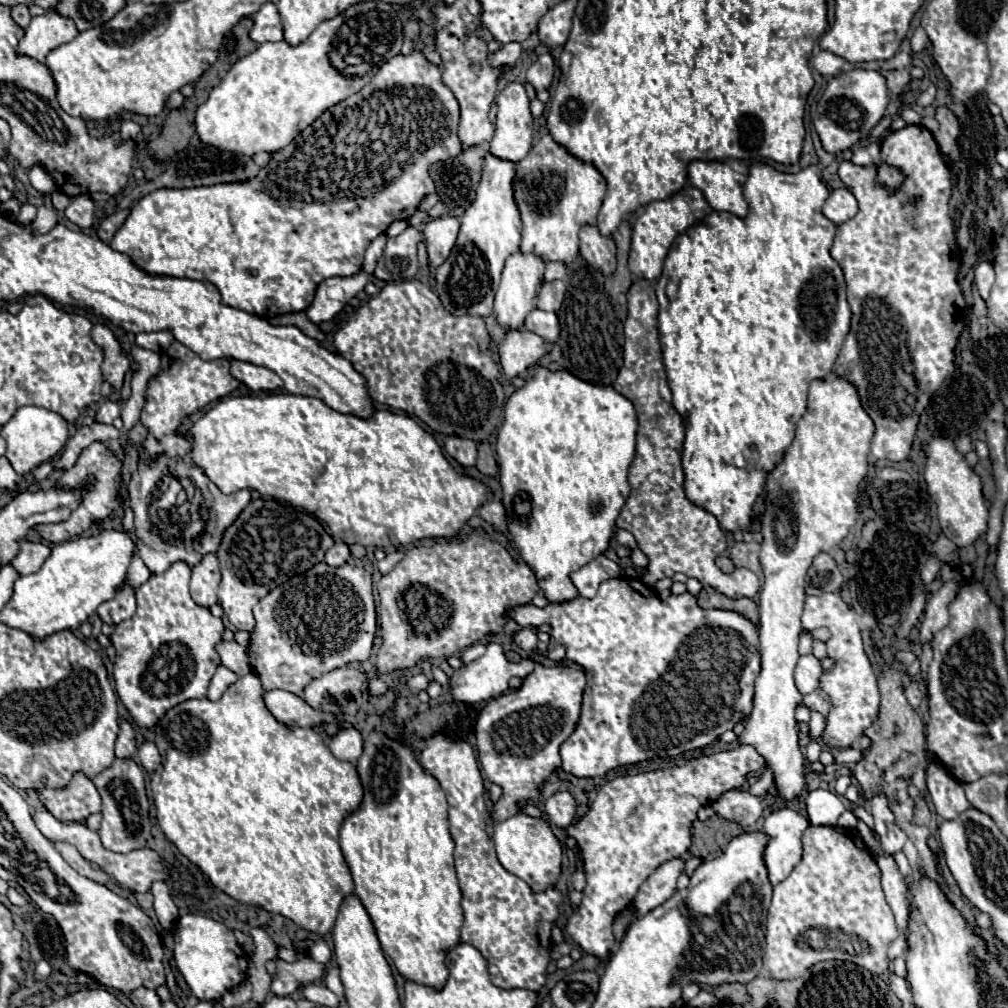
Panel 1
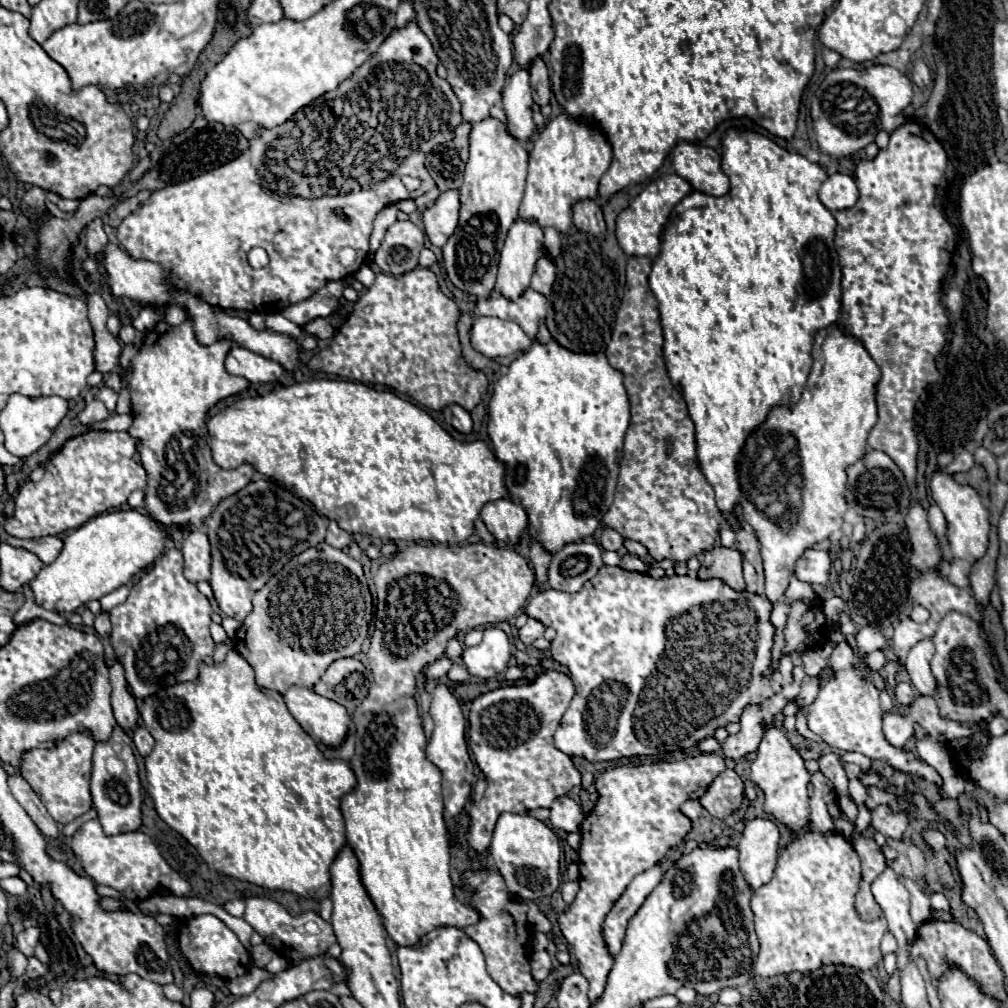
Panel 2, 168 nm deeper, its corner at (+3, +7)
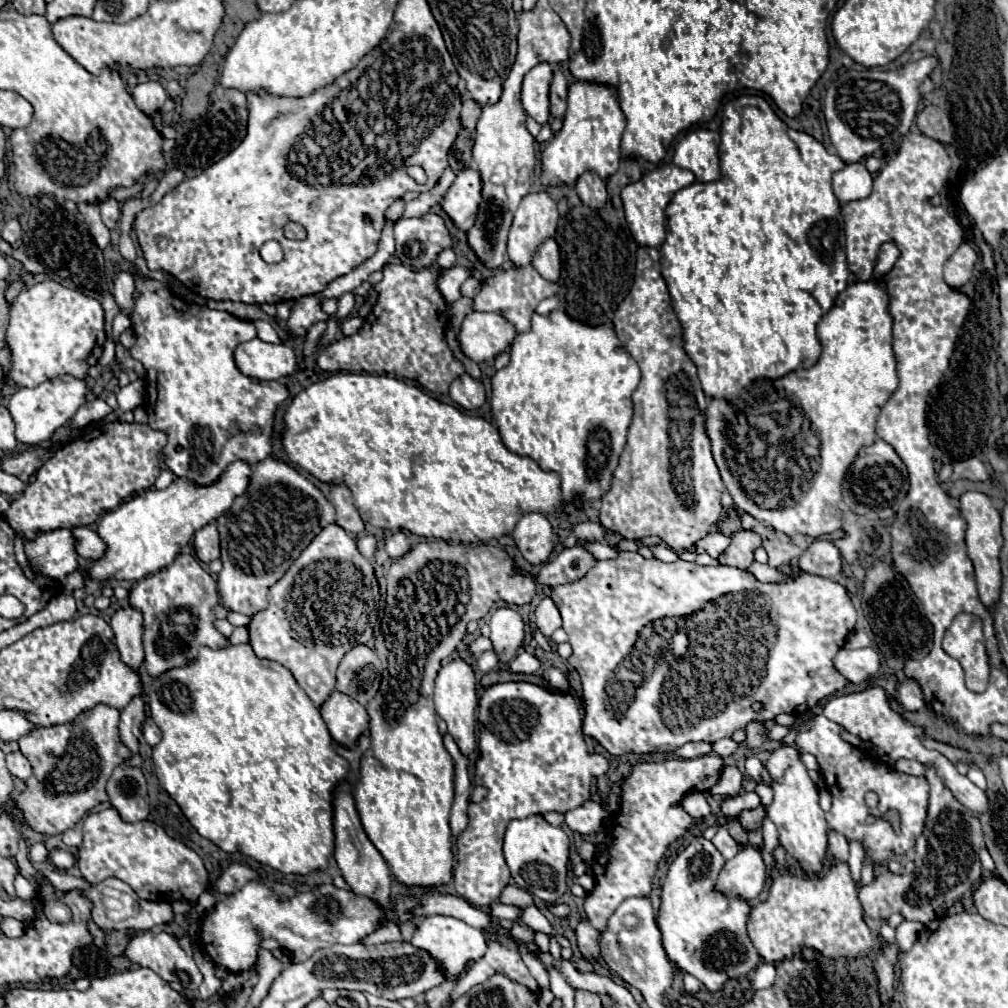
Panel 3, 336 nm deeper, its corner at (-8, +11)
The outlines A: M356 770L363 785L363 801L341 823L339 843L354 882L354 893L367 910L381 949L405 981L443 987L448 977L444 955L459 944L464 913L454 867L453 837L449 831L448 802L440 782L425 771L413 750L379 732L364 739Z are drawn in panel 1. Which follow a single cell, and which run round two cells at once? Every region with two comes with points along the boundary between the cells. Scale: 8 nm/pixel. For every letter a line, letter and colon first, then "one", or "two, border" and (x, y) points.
A: one

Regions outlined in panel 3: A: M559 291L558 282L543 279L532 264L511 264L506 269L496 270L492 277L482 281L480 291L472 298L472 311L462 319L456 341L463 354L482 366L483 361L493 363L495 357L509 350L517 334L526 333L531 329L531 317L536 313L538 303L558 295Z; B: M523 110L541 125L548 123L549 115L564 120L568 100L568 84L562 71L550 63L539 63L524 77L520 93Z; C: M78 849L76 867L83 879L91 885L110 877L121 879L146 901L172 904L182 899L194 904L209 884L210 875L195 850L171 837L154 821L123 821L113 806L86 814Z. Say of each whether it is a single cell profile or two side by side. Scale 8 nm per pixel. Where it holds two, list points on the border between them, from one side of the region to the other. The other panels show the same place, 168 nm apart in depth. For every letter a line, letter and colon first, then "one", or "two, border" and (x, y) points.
A: two, border (472, 310), (491, 311), (500, 314), (517, 333)
B: two, border (554, 67), (548, 92), (550, 113)
C: one

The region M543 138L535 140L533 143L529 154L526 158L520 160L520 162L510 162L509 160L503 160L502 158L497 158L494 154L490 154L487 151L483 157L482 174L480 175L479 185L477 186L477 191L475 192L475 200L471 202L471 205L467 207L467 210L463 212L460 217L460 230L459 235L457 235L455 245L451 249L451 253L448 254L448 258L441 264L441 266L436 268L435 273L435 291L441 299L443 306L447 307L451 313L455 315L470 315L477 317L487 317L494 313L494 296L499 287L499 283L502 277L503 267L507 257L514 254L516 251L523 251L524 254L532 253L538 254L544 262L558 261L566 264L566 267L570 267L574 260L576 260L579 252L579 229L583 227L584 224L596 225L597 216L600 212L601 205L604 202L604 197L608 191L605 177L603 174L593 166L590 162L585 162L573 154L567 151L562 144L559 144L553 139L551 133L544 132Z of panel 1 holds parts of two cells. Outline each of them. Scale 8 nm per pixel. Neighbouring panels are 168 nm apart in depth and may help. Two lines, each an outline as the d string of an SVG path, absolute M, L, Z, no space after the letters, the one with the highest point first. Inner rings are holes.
M545 131L544 135L541 140L535 140L527 157L518 162L514 178L514 197L522 221L520 251L524 254L538 254L544 262L563 262L569 268L577 255L580 255L579 229L584 224L596 225L608 188L605 177L593 164L573 156L567 148L553 139L551 133Z
M487 151L475 200L460 217L460 230L448 258L436 268L435 291L443 306L455 315L487 317L494 313L494 296L507 257L520 251L521 213L514 197L518 163L497 158Z

